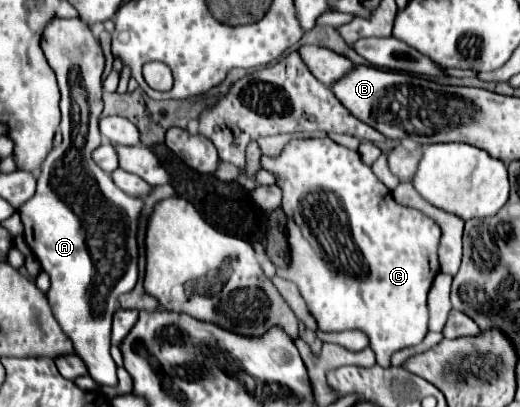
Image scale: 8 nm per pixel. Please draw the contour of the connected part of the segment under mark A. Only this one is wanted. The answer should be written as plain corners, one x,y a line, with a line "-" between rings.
55,19
47,25
43,35
43,53
57,75
57,83
61,89
61,133
63,143
53,147
47,155
41,173
37,177
35,195
19,207
21,221
25,225
25,241
31,247
33,255
39,259
43,271
51,277
51,289
47,291
47,299
51,311
73,341
75,353
87,365
89,375
101,385
117,385
117,367
111,359
111,319
119,309
117,297
131,291
137,283
137,219
141,211
141,201
137,197
125,195
91,159
91,151
99,147
99,117
103,111
101,99
101,75
105,69
105,57
99,41
91,33
89,25
81,19

